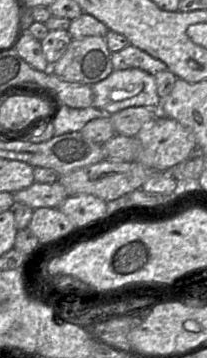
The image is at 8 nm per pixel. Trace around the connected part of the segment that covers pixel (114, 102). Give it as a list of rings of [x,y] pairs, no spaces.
[[[137,69],[113,70],[102,81],[91,85],[92,106],[112,115],[128,107],[159,109],[161,98],[153,75]]]

